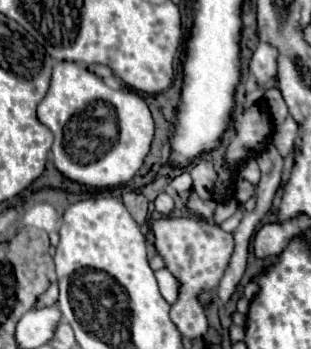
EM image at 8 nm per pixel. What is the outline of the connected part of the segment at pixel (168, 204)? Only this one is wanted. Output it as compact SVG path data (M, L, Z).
M160 194L156 200L154 200L154 206L156 210L162 214L162 216L170 216L174 212L174 200L168 196L168 194Z

